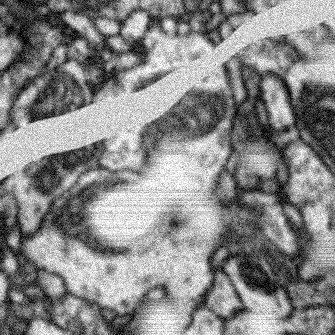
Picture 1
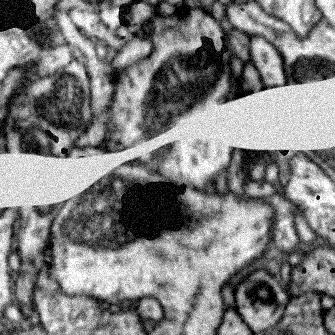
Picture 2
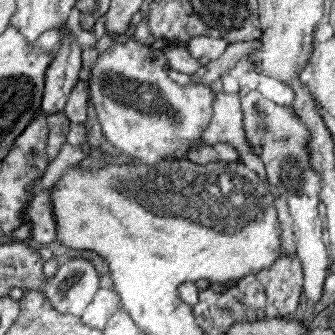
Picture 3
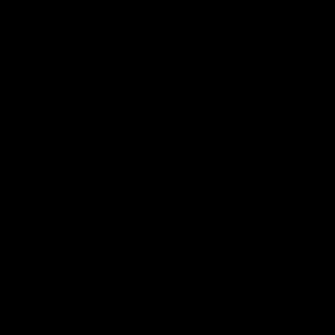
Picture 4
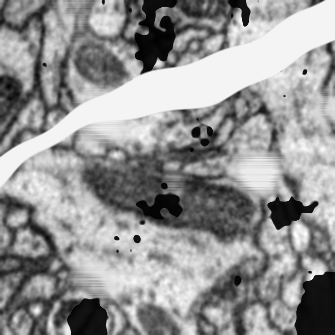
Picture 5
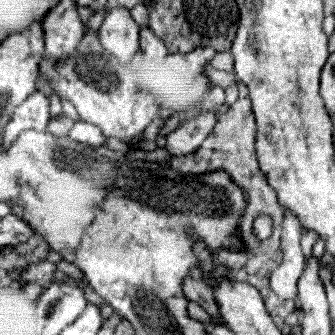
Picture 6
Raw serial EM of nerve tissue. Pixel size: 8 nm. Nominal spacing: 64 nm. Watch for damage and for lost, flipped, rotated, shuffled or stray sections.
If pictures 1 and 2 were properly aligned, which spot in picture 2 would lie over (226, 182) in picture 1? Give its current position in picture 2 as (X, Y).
(224, 187)

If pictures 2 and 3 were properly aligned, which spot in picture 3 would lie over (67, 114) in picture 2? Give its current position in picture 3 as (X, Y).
(263, 134)

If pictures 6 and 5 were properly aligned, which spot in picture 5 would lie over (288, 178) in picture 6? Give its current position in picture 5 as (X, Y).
(296, 192)

